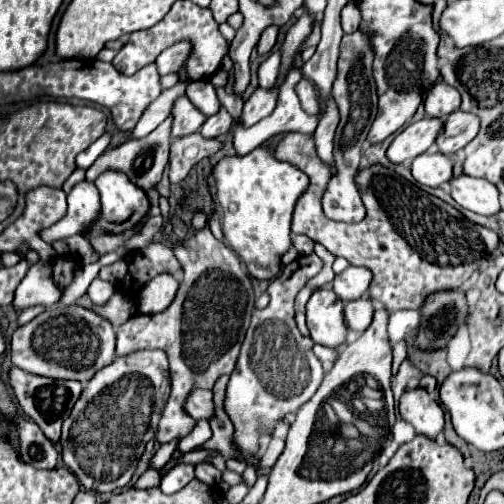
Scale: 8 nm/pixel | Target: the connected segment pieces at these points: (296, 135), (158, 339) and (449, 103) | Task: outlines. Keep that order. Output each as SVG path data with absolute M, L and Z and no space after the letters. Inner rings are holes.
M289 132L273 150L277 160L289 162L309 176L309 188L295 204L291 232L309 236L353 266L369 268L373 272L369 286L371 300L381 302L387 310L417 310L431 292L463 288L469 276L497 248L499 236L493 230L469 222L453 206L379 164L361 168L357 176L367 216L357 224L329 220L321 210L321 196L329 182L329 168L325 168L315 154L313 138L307 138L301 132Z
M209 226L197 230L187 240L175 242L173 250L185 272L173 304L161 314L131 316L117 328L119 356L151 346L163 350L169 358L171 394L157 428L157 440L161 444L171 442L173 438L183 438L193 430L195 420L183 412L183 400L189 394L189 388L213 388L221 374L233 372L241 340L245 338L255 310L249 274L241 268L241 262L233 250L211 234Z
M439 82L429 90L429 94L425 98L425 114L431 118L445 120L451 112L455 112L459 108L459 102L461 102L459 92L453 86Z

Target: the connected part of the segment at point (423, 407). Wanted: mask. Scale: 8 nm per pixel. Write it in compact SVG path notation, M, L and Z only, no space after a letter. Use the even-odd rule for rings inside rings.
M423 388L407 390L399 402L399 414L415 428L415 434L435 440L445 428L443 408Z

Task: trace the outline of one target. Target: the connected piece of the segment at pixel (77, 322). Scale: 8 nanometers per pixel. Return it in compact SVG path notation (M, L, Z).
M59 306L39 314L25 326L19 326L11 338L13 364L29 374L39 374L57 380L89 382L93 372L111 364L115 356L115 328L83 306Z

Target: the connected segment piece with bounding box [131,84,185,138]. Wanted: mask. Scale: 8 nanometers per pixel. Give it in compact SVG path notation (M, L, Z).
M177 84L169 90L163 90L159 94L157 100L153 100L149 104L149 108L143 112L141 120L137 122L137 128L131 132L133 138L143 138L145 134L151 134L169 114L171 114L171 106L173 106L173 100L179 96L179 94L185 94L185 84Z

